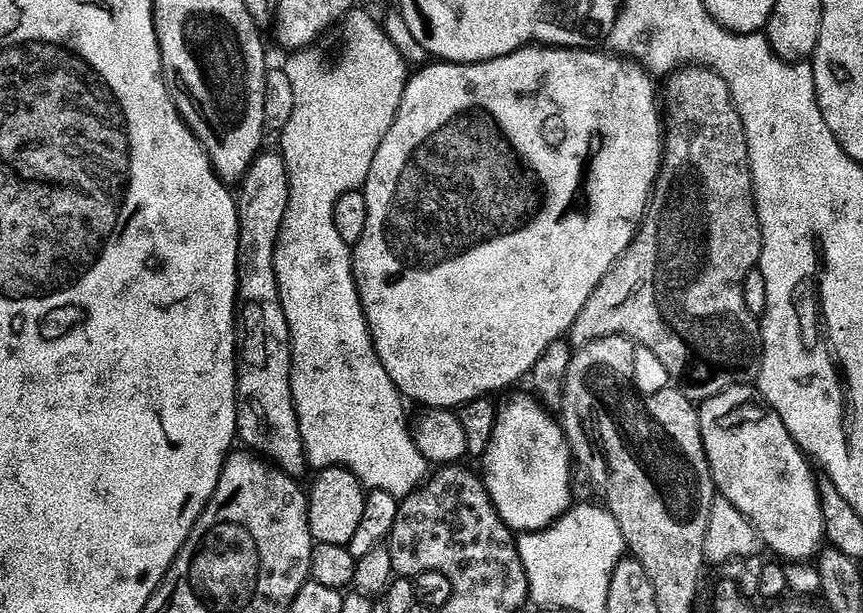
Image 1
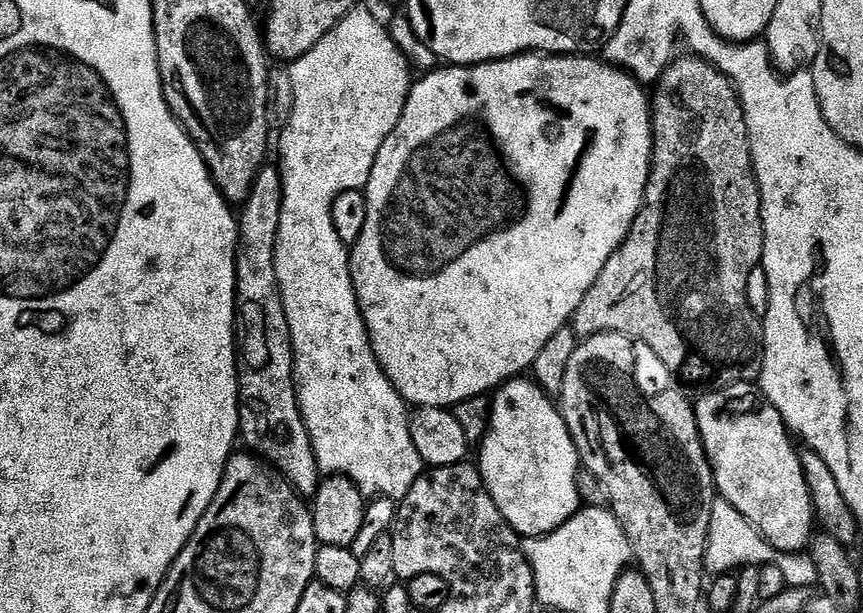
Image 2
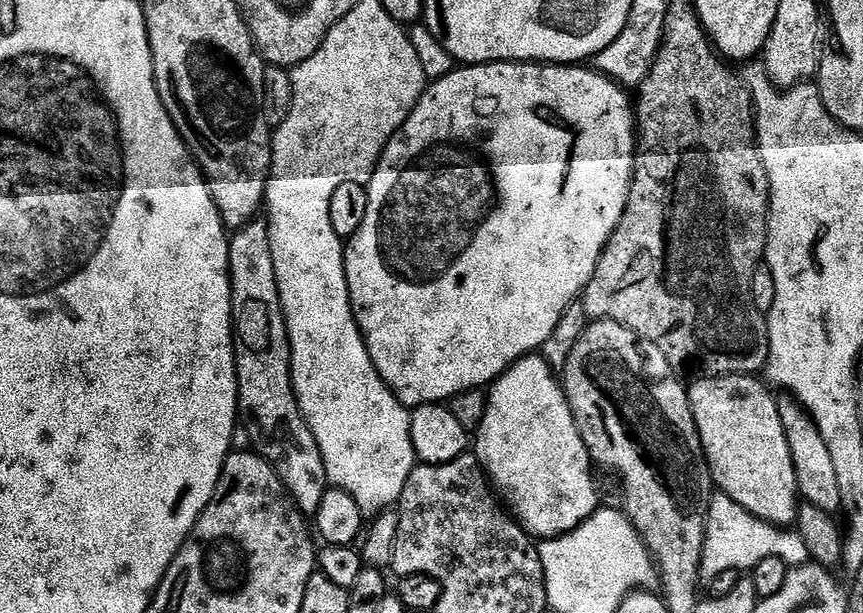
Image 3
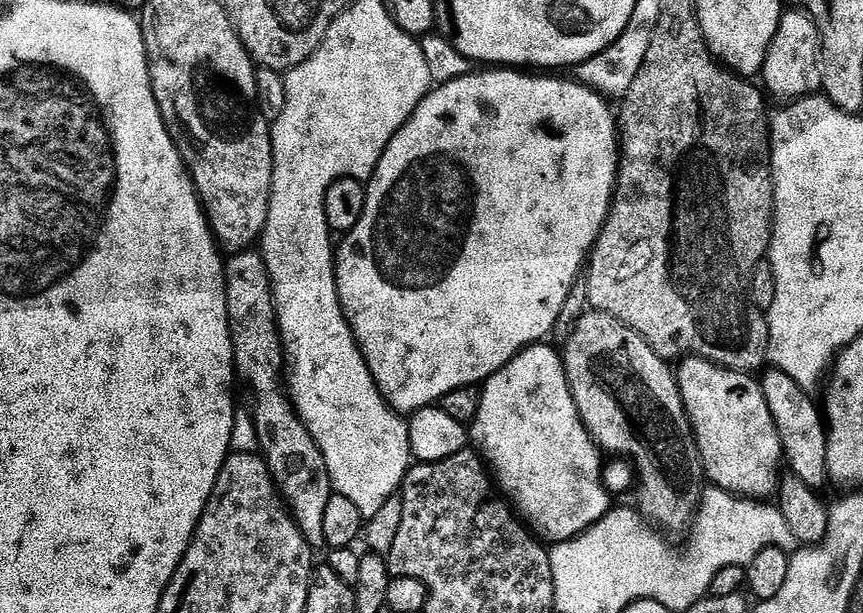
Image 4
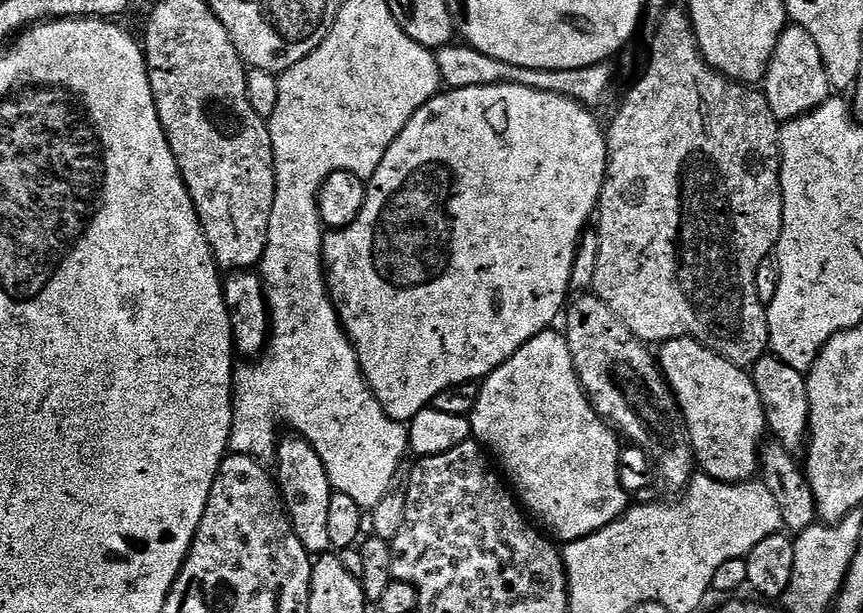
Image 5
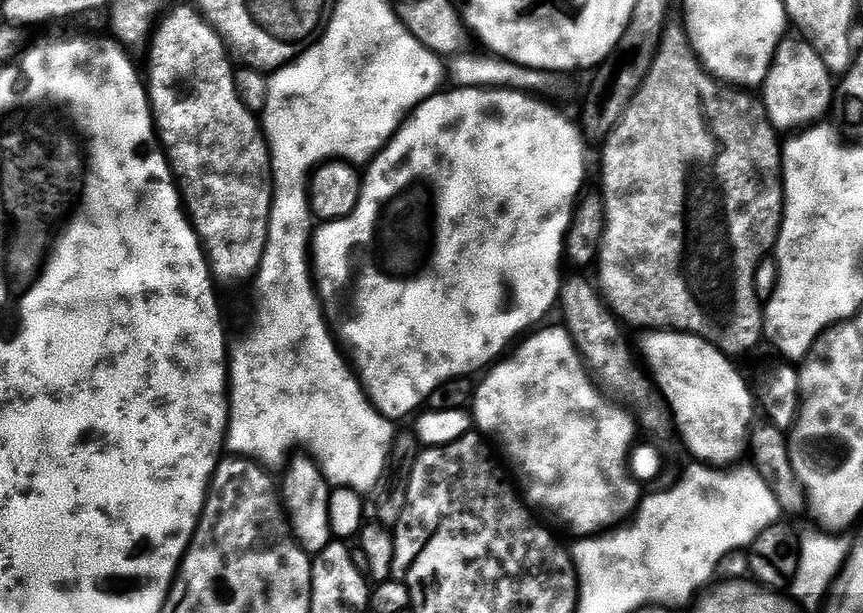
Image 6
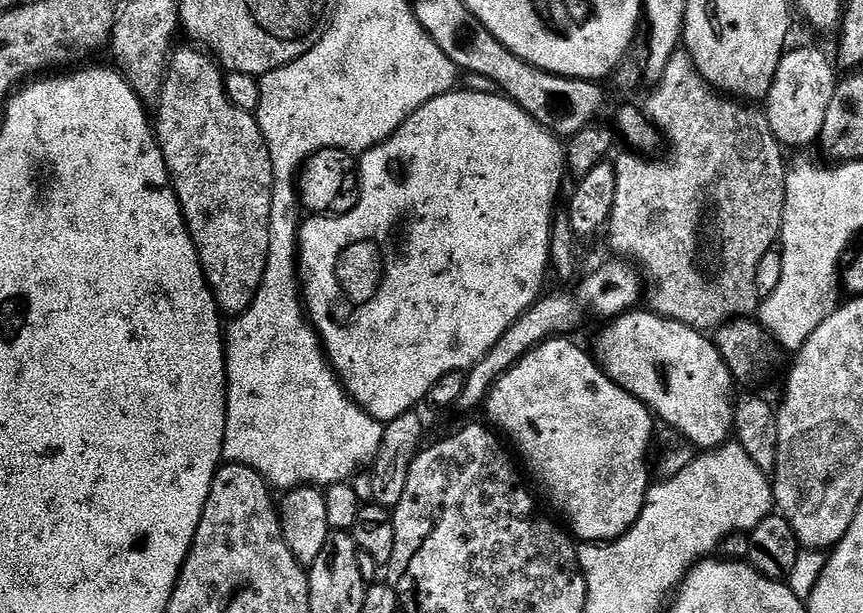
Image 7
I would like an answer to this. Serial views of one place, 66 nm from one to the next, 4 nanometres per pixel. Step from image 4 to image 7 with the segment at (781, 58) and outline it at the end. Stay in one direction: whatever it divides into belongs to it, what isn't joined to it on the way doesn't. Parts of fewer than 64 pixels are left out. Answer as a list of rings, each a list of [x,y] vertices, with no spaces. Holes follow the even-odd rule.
[[[800,48],[797,52],[788,50],[780,59],[772,89],[768,92],[766,115],[770,130],[781,145],[788,147],[789,144],[792,148],[804,148],[807,144],[815,145],[819,141],[822,122],[826,122],[826,110],[830,110],[832,91],[836,89],[838,83],[838,76],[832,73],[833,61],[829,57],[828,60],[816,48]]]

